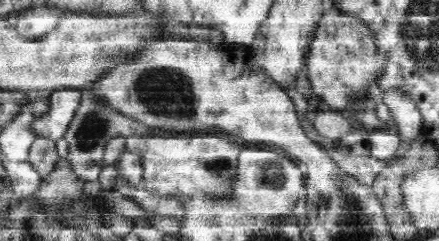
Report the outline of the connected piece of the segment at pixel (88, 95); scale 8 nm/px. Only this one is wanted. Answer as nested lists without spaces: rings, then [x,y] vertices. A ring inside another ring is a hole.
[[[92,84],[78,88],[79,99],[72,118],[66,127],[65,139],[70,145],[70,154],[67,157],[74,165],[74,171],[82,177],[82,180],[95,181],[102,174],[105,161],[105,146],[110,139],[116,137],[152,138],[156,136],[156,126],[150,125],[132,115],[126,115],[120,111],[120,107],[110,105],[108,101],[102,101],[102,96],[96,93],[96,87]]]

